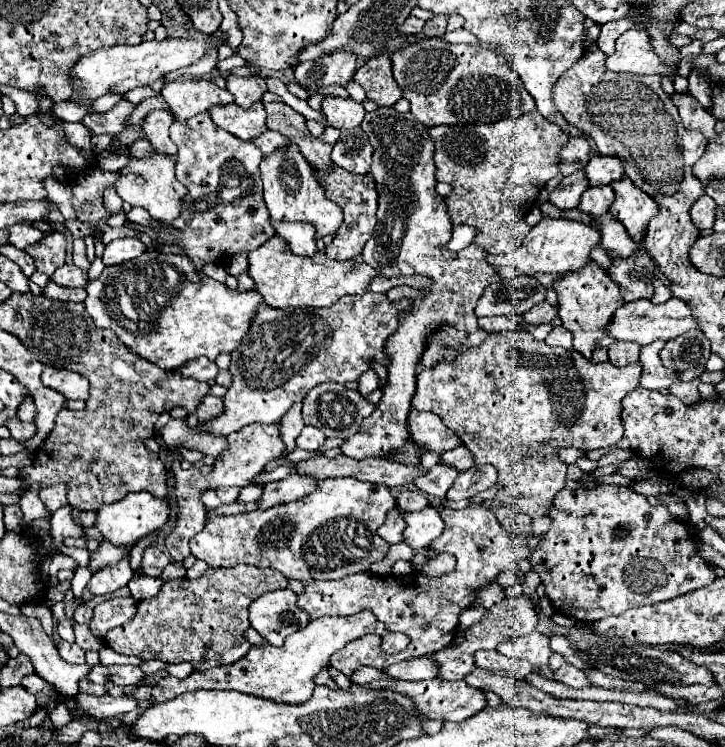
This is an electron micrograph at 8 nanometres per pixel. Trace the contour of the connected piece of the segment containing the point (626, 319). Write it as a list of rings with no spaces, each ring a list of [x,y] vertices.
[[[671,297],[667,303],[655,305],[649,299],[639,299],[633,303],[625,303],[617,309],[617,313],[611,317],[609,325],[605,325],[605,335],[613,337],[617,341],[635,341],[639,345],[649,345],[655,339],[661,339],[661,341],[675,339],[677,335],[681,335],[693,327],[697,327],[697,325],[695,325],[695,321],[689,313],[689,305],[685,305],[685,301]]]

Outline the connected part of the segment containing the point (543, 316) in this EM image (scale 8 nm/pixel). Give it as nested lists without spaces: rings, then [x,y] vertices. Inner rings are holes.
[[[543,301],[541,305],[535,305],[529,313],[523,315],[523,325],[519,325],[521,329],[525,329],[525,325],[539,325],[539,323],[551,323],[551,319],[557,315],[557,305],[551,305],[547,301]]]

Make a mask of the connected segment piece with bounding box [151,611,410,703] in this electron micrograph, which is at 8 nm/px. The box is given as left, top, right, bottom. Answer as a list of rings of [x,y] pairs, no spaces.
[[[361,611],[351,617],[319,617],[309,621],[309,625],[285,639],[285,645],[281,647],[253,647],[241,661],[233,665],[219,665],[207,671],[193,671],[187,679],[177,677],[165,677],[159,679],[151,687],[151,695],[155,701],[167,701],[187,691],[197,689],[233,689],[257,697],[269,697],[273,701],[291,701],[291,703],[303,703],[311,697],[313,689],[317,687],[313,683],[315,675],[329,665],[329,659],[335,651],[341,651],[351,641],[375,633],[382,638],[382,649],[385,653],[399,653],[407,648],[410,639],[403,633],[391,633],[381,625],[381,621],[371,611]]]

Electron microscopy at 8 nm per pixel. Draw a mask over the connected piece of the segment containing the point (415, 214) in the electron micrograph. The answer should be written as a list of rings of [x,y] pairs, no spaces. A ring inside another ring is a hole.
[[[379,107],[371,113],[365,115],[365,121],[361,123],[361,129],[367,133],[371,145],[373,145],[373,163],[371,163],[371,175],[375,179],[375,189],[379,193],[379,207],[377,207],[377,225],[375,225],[375,233],[371,235],[371,239],[365,243],[363,249],[363,261],[369,261],[369,265],[373,265],[383,277],[395,277],[395,275],[409,275],[409,273],[419,273],[419,275],[429,275],[435,283],[433,287],[425,289],[427,297],[423,301],[413,301],[413,307],[401,315],[401,327],[393,333],[393,337],[389,337],[389,347],[385,349],[385,353],[389,351],[389,381],[383,387],[383,397],[379,401],[379,405],[375,407],[375,411],[361,423],[361,429],[345,439],[343,447],[341,447],[343,455],[361,460],[367,457],[384,458],[389,451],[401,447],[405,443],[405,439],[409,437],[407,431],[407,415],[411,409],[411,399],[415,393],[415,381],[417,381],[417,357],[421,357],[421,349],[425,347],[425,337],[437,329],[443,323],[455,325],[457,329],[465,329],[465,331],[473,331],[477,329],[477,315],[475,315],[475,307],[483,295],[483,291],[491,285],[499,281],[497,271],[485,261],[485,249],[461,249],[461,251],[445,251],[439,249],[441,245],[445,245],[451,237],[451,217],[447,213],[445,207],[445,199],[437,193],[435,185],[435,145],[433,139],[429,137],[427,125],[423,125],[421,121],[417,121],[417,117],[413,117],[411,111],[407,113],[397,113],[393,107]]]

